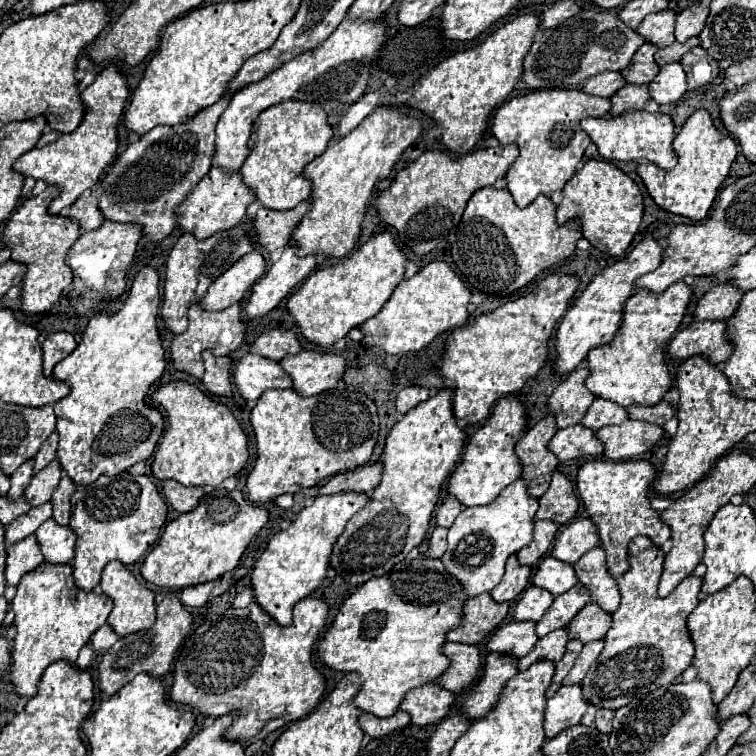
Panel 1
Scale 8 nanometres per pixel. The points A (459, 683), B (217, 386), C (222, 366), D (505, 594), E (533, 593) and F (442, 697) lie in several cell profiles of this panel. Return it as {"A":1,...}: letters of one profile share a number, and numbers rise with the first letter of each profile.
{"A":1,"B":2,"C":2,"D":3,"E":4,"F":5}

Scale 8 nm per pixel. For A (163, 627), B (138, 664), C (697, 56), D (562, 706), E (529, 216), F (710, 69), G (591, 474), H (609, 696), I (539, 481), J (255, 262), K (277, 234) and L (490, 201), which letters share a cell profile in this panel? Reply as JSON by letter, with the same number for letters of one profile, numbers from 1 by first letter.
{"A":1,"B":1,"C":2,"D":3,"E":4,"F":2,"G":5,"H":6,"I":7,"J":8,"K":9,"L":4}

